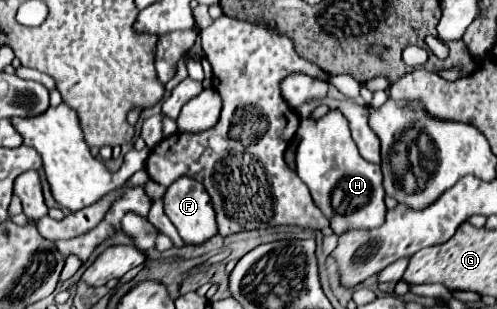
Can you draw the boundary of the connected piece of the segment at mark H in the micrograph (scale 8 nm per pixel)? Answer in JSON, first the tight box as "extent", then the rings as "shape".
{"extent":[296,109,386,233],"shape":[[[330,109],[320,119],[302,119],[298,127],[300,145],[296,153],[298,177],[308,185],[314,203],[330,219],[330,227],[338,233],[352,227],[374,229],[386,221],[386,203],[382,189],[382,171],[374,163],[360,157],[350,135],[350,123],[340,109]]]}

